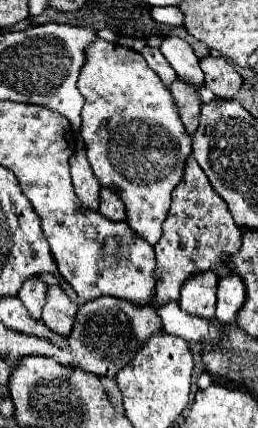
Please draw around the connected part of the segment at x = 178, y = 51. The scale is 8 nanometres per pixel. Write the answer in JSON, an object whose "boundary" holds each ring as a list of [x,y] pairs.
{"boundary":[[[165,37],[160,49],[164,49],[164,56],[175,69],[177,76],[199,87],[199,95],[203,103],[215,99],[215,95],[203,87],[203,71],[199,67],[199,59],[195,57],[191,45],[179,37]]]}

